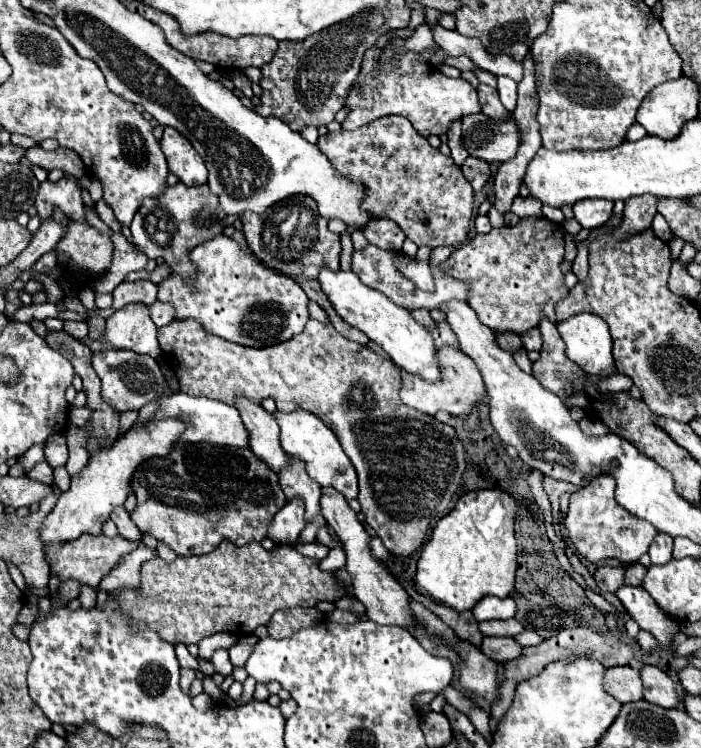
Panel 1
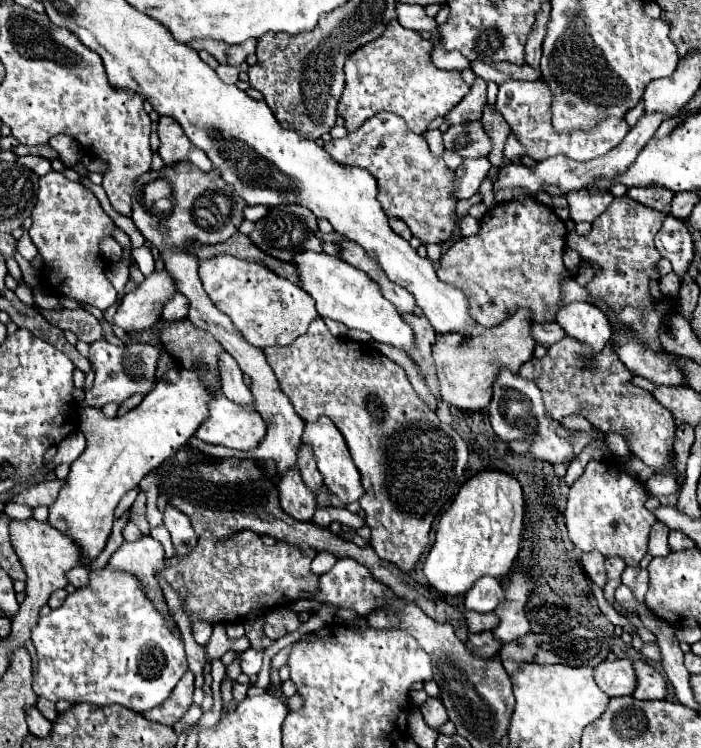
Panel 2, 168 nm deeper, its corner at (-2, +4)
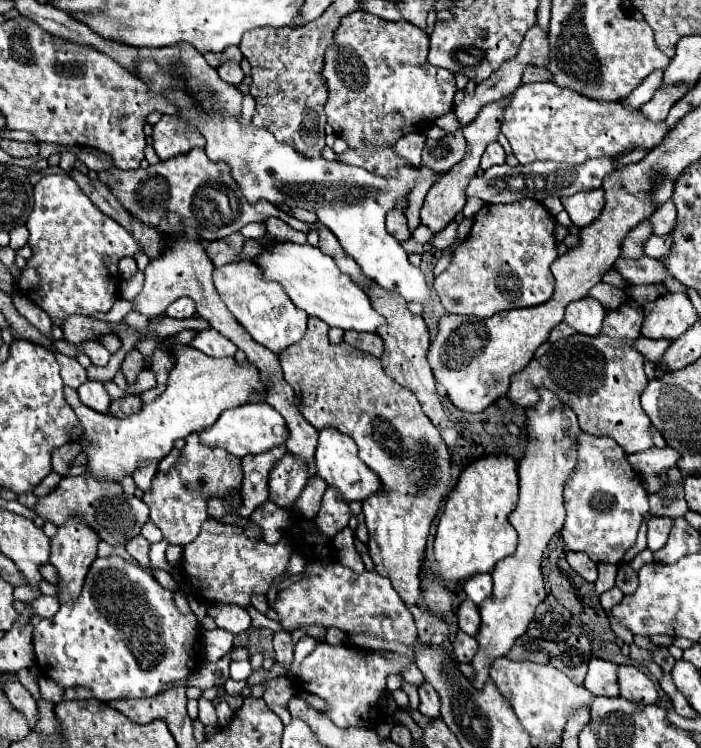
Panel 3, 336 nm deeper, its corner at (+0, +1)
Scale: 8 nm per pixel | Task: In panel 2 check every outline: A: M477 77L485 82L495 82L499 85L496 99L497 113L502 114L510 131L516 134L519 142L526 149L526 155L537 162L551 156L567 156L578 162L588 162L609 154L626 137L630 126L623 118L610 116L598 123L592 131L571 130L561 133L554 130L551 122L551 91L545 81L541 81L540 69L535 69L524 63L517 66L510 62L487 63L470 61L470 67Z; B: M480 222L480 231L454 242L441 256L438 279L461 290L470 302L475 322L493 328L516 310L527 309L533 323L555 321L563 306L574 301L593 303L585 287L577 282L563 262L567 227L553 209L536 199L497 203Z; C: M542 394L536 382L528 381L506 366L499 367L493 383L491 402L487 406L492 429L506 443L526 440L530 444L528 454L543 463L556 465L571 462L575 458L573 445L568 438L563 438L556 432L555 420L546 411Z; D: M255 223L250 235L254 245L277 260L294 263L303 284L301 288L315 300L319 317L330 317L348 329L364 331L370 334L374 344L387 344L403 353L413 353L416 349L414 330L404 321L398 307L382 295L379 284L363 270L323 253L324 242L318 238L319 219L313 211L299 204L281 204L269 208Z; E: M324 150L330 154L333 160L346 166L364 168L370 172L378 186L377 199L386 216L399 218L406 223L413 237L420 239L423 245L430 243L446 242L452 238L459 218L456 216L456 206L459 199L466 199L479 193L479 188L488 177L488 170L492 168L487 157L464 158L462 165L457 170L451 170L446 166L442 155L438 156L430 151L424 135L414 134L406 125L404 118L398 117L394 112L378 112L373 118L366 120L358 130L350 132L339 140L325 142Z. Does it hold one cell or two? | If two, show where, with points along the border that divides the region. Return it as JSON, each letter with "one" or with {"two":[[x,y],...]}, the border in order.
{"A":{"two":[[539,78],[533,80],[511,78],[498,84]]},"B":"one","C":"one","D":{"two":[[322,253],[311,250],[301,251],[293,259],[293,262]]},"E":{"two":[[455,170],[454,195],[458,199]]}}

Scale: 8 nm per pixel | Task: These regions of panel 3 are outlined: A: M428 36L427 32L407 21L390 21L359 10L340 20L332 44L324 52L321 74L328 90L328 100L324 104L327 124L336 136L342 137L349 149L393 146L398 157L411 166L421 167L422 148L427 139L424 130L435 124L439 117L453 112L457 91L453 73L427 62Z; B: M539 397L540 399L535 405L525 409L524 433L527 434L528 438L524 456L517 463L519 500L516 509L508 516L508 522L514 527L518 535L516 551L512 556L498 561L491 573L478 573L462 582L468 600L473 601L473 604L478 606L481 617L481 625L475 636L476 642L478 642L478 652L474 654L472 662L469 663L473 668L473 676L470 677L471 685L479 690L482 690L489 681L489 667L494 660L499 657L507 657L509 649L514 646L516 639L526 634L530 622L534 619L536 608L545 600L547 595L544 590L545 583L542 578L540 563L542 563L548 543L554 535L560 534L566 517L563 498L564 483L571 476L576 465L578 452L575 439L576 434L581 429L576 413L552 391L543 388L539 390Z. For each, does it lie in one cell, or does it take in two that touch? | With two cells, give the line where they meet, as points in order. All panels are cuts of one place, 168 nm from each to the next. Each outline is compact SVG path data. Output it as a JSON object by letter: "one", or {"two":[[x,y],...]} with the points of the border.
{"A":{"two":[[422,134],[420,132],[404,134],[392,145]]},"B":{"two":[[491,573],[491,592],[478,606]]}}

